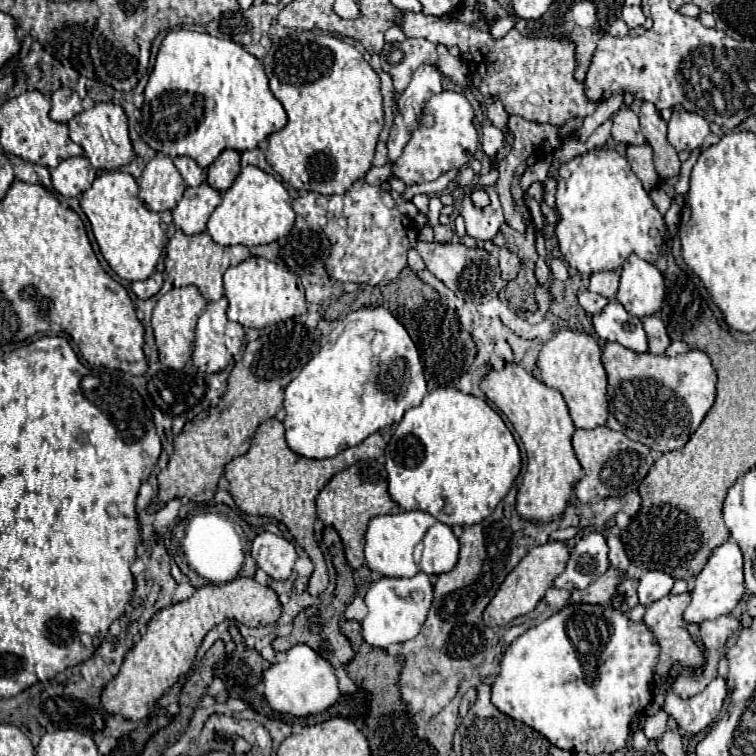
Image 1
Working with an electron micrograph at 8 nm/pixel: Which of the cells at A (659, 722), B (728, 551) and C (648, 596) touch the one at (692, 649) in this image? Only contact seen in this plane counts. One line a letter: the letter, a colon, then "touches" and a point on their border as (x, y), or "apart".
A: apart
B: touches (686, 607)
C: touches (658, 599)

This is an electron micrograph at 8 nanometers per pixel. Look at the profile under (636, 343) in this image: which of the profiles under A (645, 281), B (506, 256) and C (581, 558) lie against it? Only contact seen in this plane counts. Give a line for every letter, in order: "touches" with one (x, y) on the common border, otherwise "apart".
A: touches (626, 309)
B: apart
C: apart

